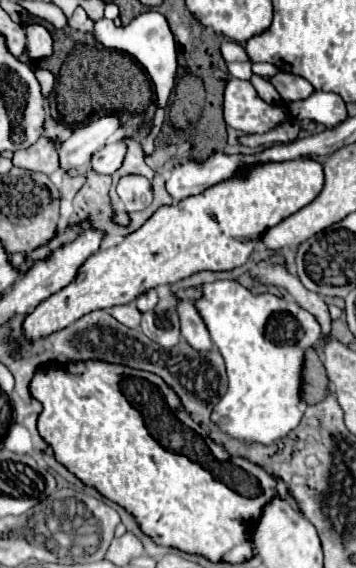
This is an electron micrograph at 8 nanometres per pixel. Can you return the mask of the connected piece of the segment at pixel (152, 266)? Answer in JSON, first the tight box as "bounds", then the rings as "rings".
{"bounds":[24,159,322,339],"rings":[[[314,159],[256,163],[244,177],[234,175],[176,205],[160,207],[122,243],[94,253],[68,287],[42,301],[24,321],[26,339],[40,339],[60,331],[90,311],[132,303],[150,289],[172,285],[198,271],[230,271],[244,265],[258,237],[312,203],[322,185],[322,165]]]}

